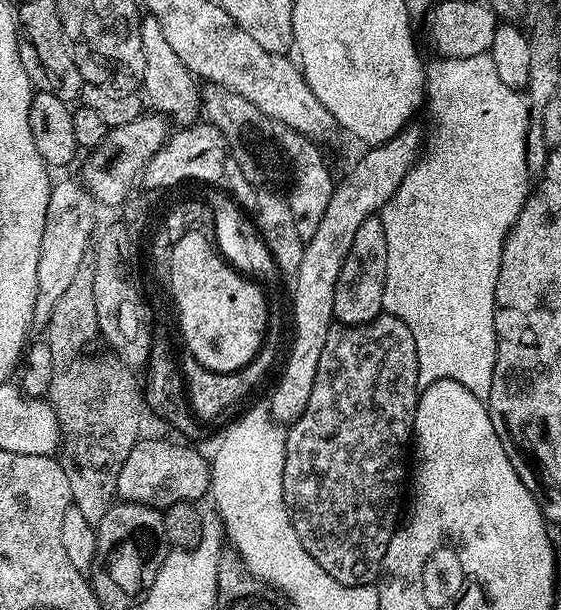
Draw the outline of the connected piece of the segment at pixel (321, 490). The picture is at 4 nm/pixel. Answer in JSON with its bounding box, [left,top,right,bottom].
[283,314,420,586]

